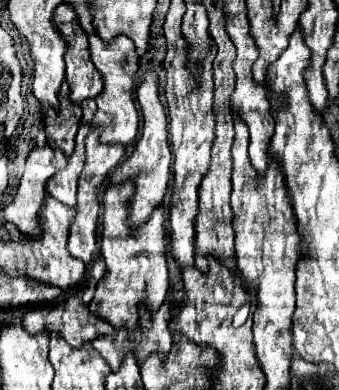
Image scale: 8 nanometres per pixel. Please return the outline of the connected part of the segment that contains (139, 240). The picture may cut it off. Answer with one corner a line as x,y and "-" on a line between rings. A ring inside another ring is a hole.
132,182
120,184
120,186
110,186
104,194
104,220
102,220
102,258
106,262
106,274
96,286
94,300
90,302
90,312
104,318
110,322
114,328
128,328
128,330
138,330
140,328
140,312
156,312
160,304
166,298
168,292
168,266
166,266
166,242
164,242
164,210
158,208
152,212
152,218
140,228
140,230
128,230
126,224
126,202
132,196

